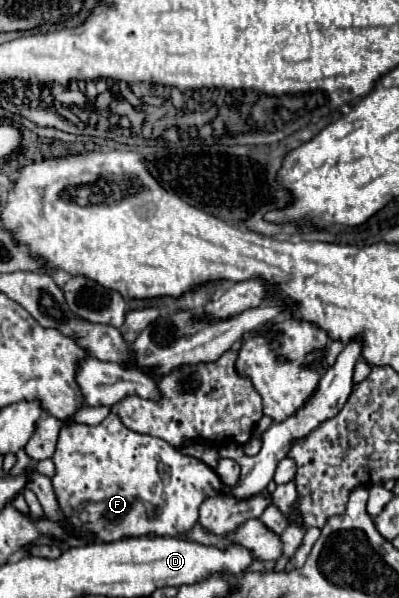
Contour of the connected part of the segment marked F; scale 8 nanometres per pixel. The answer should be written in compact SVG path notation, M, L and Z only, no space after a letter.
M115 414L97 426L63 428L53 462L59 506L73 532L87 542L147 534L181 536L197 522L201 502L223 490L223 482L207 464L181 454L161 438L131 432Z

